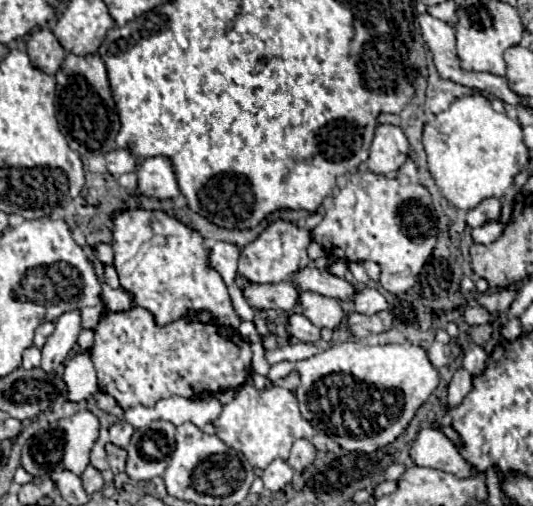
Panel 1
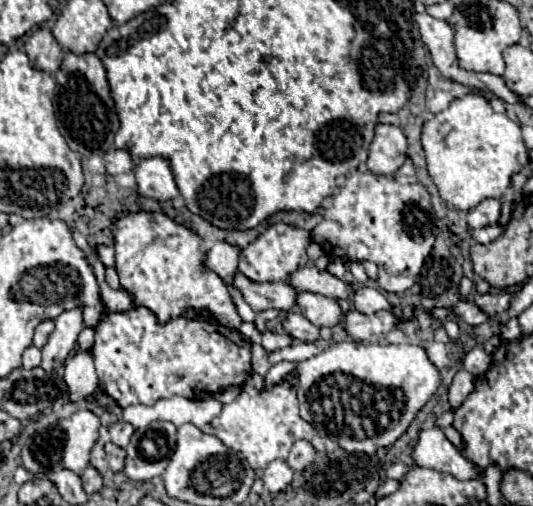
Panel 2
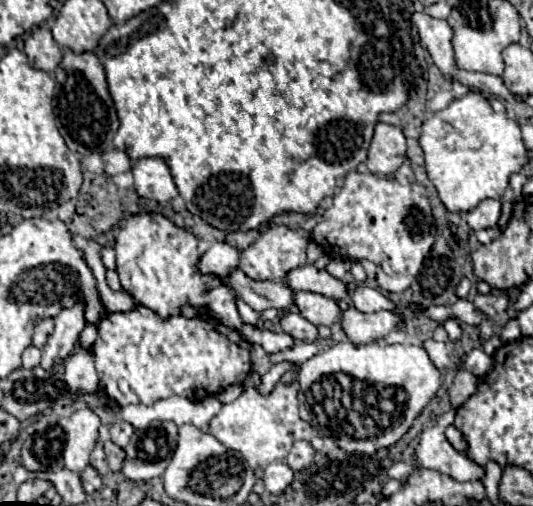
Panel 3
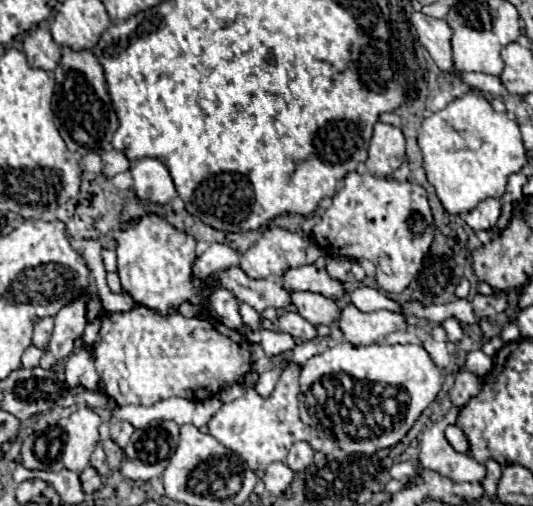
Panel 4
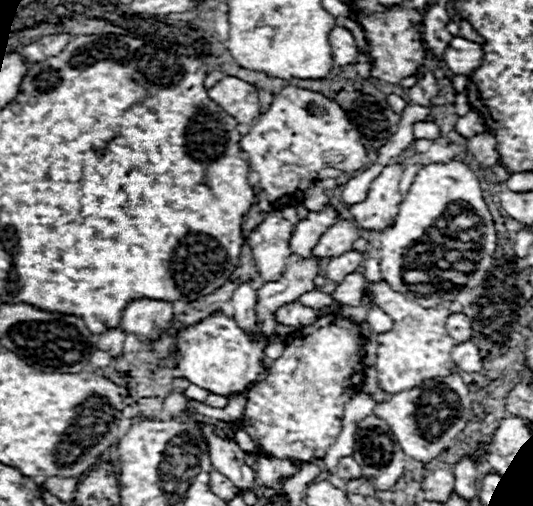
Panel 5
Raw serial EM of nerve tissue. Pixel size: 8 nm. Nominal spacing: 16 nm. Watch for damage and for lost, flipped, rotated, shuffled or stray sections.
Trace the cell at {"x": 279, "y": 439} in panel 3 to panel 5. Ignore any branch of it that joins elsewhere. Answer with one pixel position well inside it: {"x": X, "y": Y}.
{"x": 419, "y": 347}

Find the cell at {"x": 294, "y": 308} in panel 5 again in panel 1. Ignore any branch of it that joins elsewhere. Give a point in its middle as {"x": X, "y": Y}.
{"x": 162, "y": 263}

